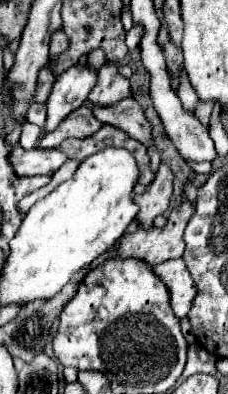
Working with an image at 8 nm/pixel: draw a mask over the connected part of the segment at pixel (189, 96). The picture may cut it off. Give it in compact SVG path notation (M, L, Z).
M181 73L181 77L179 77L177 95L179 95L179 99L181 99L181 103L183 103L185 109L195 111L195 105L197 105L197 101L199 101L199 97L195 95L195 89L191 87L191 83L189 83L189 79L187 79L185 73Z

